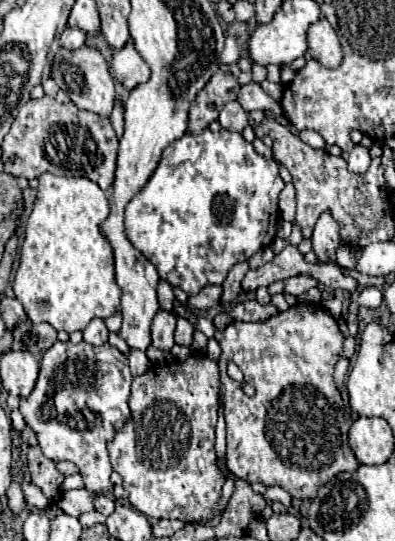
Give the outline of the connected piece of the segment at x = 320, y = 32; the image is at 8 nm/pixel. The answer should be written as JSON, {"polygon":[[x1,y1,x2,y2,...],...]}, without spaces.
{"polygon":[[324,16,318,22,314,22,314,26,310,26,308,30,308,52,326,68,334,68,342,62,338,36]]}

